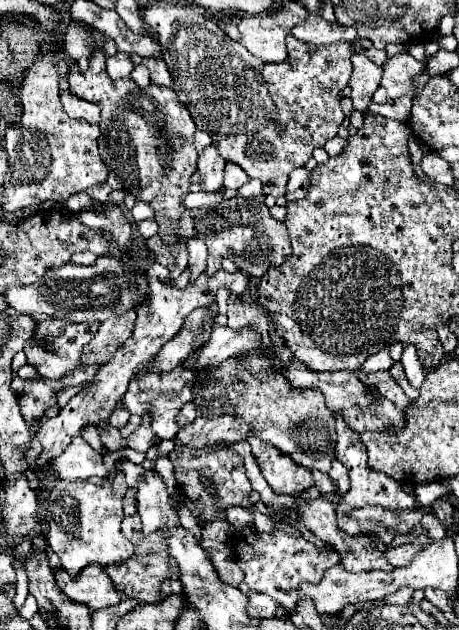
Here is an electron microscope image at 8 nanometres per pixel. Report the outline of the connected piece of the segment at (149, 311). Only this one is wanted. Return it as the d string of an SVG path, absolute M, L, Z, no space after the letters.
M220 270L213 277L203 273L193 283L189 283L185 289L177 289L173 283L163 283L159 277L147 277L147 283L149 283L151 295L147 297L147 303L139 303L135 307L137 321L135 321L133 335L123 343L123 347L119 347L117 355L105 367L101 367L101 371L97 371L95 383L87 385L81 393L77 393L67 403L67 407L63 407L59 411L57 417L41 421L41 429L37 431L35 437L43 445L43 453L37 461L37 465L47 463L55 455L61 455L63 447L67 447L71 443L73 435L81 435L85 425L99 425L101 421L107 421L109 415L113 413L117 401L121 401L121 397L125 395L129 379L143 367L151 365L151 359L155 359L155 351L159 351L159 347L163 347L167 341L171 341L171 337L175 337L175 333L181 329L185 317L197 307L211 305L215 301L215 293L219 287L227 287L235 295L241 295L249 283L249 275L239 270L234 274Z

